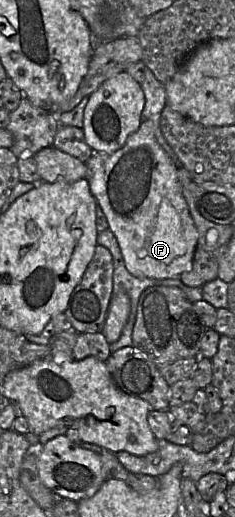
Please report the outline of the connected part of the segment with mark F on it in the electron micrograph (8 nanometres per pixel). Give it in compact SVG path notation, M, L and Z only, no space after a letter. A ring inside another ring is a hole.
M142 120L140 127L117 151L94 152L85 163L90 191L117 238L127 270L136 277L154 279L180 278L183 272L190 270L198 243L198 230L182 193L178 168L157 142L151 122Z

